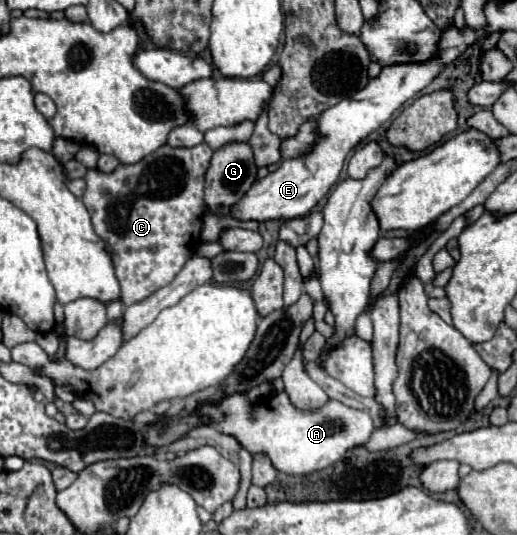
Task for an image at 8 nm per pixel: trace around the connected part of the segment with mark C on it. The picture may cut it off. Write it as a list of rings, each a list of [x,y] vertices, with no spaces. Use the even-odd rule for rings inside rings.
[[[207,144],[193,148],[173,148],[161,146],[155,154],[143,158],[135,166],[117,166],[111,174],[99,170],[87,170],[85,182],[87,190],[83,194],[83,204],[91,214],[95,232],[103,238],[111,252],[115,266],[115,276],[121,284],[121,302],[131,306],[145,300],[155,290],[167,286],[183,264],[197,252],[201,244],[201,226],[203,226],[203,184],[205,172],[209,166],[213,150]]]

